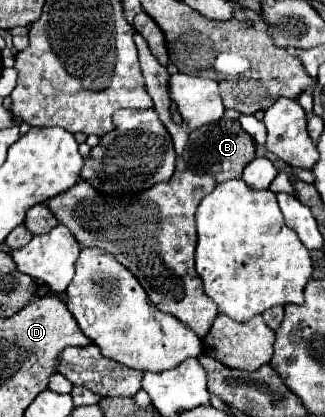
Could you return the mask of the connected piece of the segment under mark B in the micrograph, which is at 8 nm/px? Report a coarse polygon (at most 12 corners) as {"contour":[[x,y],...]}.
{"contour":[[236,120],[192,130],[190,172],[218,182],[242,176],[256,156]]}

